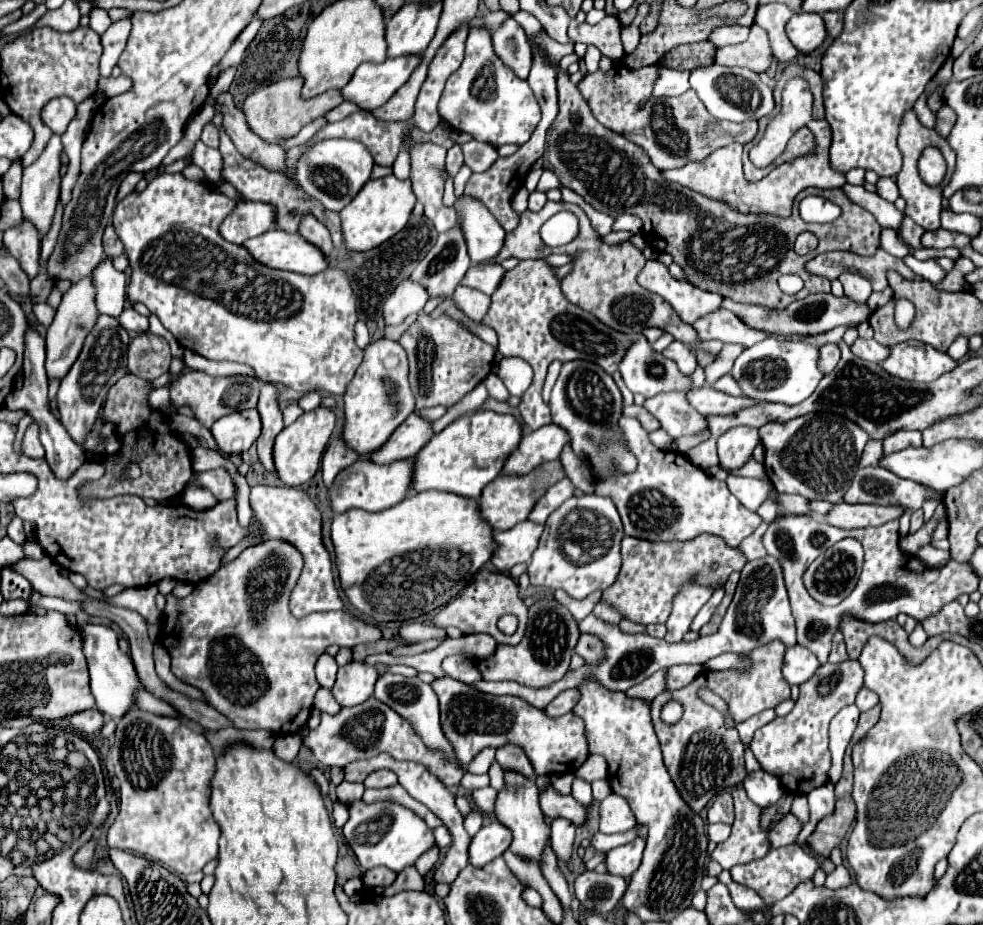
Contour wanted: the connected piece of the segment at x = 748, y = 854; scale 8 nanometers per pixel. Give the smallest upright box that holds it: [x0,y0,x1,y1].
[711,790,769,868]

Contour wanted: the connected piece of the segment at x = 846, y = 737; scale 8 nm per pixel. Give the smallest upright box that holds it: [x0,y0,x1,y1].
[829,706,859,782]

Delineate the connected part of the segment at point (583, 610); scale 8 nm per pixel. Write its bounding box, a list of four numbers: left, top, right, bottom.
[555,590,601,622]

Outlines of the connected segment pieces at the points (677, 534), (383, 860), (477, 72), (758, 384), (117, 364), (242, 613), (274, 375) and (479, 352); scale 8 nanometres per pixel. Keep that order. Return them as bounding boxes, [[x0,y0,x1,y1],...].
[[595,418,761,548],[343,802,435,872],[439,28,541,148],[731,338,825,406],[57,316,129,446],[163,540,381,734],[113,174,363,396],[399,312,495,408]]

